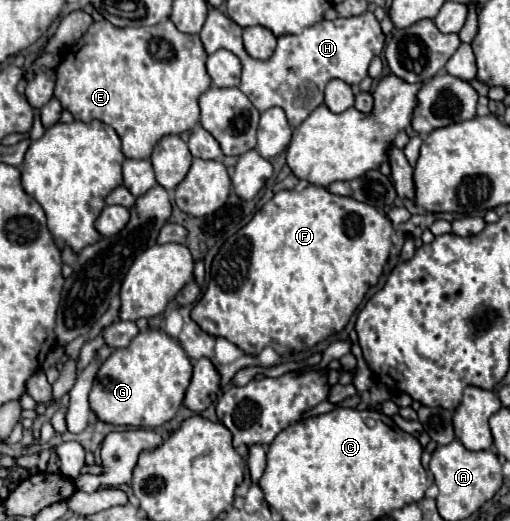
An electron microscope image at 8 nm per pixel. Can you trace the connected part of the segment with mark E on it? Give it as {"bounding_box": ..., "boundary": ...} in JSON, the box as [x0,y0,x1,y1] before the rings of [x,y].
{"bounding_box":[54,20,212,158],"boundary":[[[108,20],[94,22],[88,32],[74,42],[62,56],[56,68],[54,96],[76,120],[90,122],[92,118],[112,126],[122,142],[122,152],[128,158],[150,158],[154,144],[166,134],[182,134],[192,130],[200,120],[198,98],[212,86],[206,72],[206,50],[198,34],[180,32],[172,20],[140,28],[116,28]]]}

